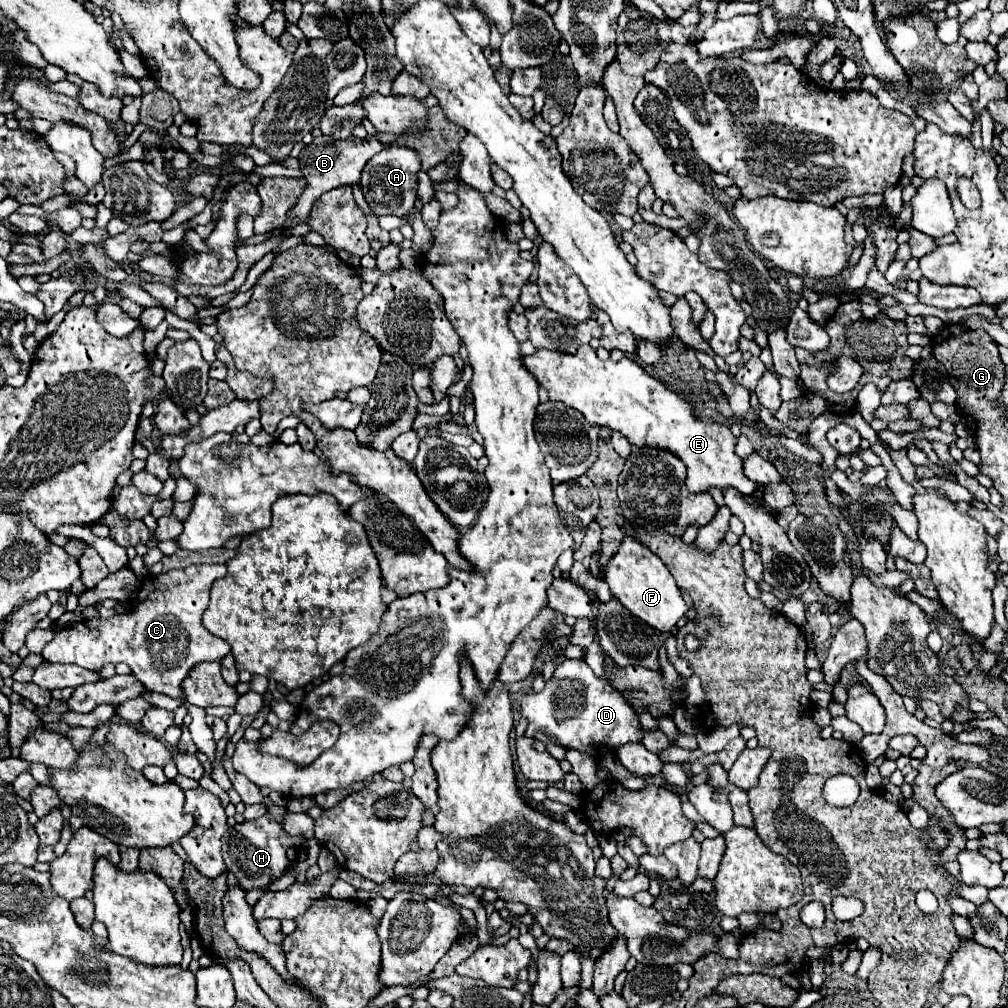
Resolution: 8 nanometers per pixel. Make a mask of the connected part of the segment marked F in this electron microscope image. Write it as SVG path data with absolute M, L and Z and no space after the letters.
M627 535L609 565L605 567L605 581L611 589L611 593L641 621L651 625L653 629L665 633L675 627L675 623L685 615L689 609L683 601L679 587L669 573L667 565L653 553L649 547L639 543L635 537Z

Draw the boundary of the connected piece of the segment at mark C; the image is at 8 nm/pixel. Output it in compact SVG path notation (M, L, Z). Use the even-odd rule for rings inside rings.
M193 565L163 573L151 579L157 587L149 589L149 585L145 585L137 591L133 613L115 615L111 619L95 617L65 627L41 655L45 661L75 663L89 671L99 671L107 663L127 663L147 689L185 701L185 695L181 695L181 679L185 679L189 669L199 661L217 661L231 653L229 643L209 633L201 623L209 607L211 585L225 575L227 565Z

